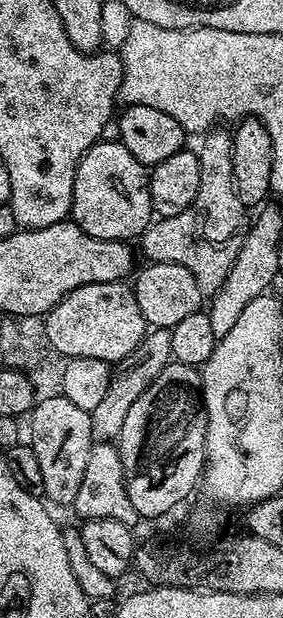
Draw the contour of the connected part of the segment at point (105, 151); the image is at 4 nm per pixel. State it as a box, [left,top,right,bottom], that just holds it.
[70,141,152,241]

